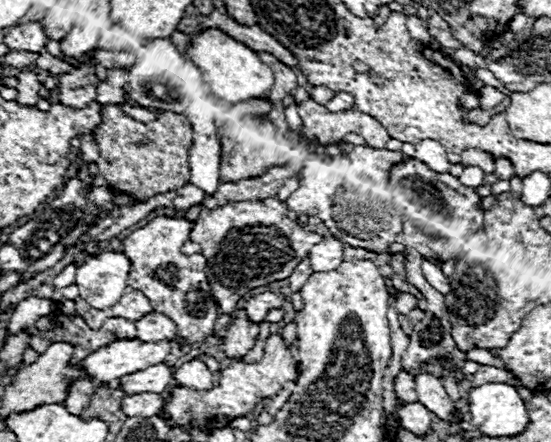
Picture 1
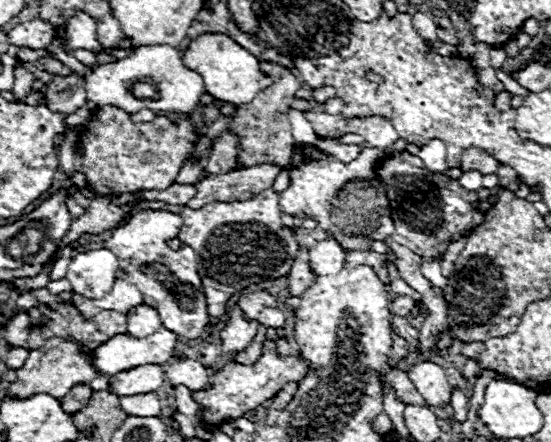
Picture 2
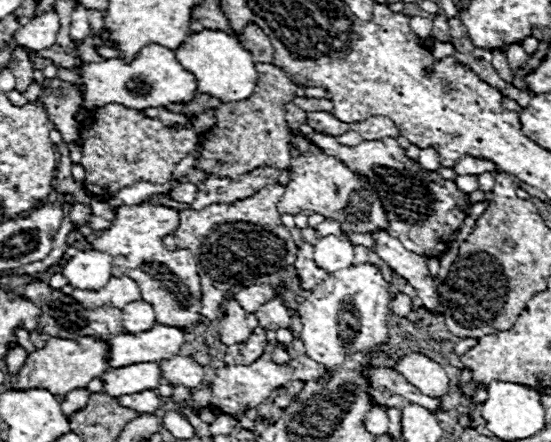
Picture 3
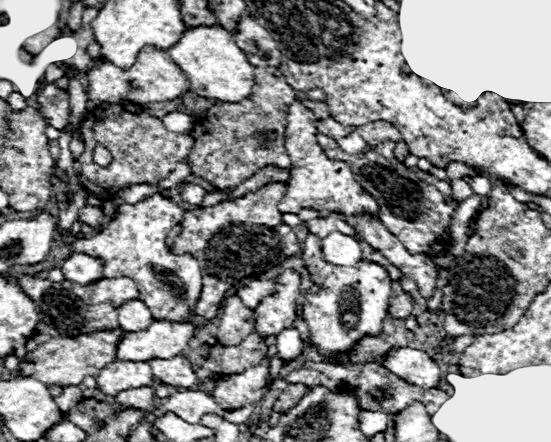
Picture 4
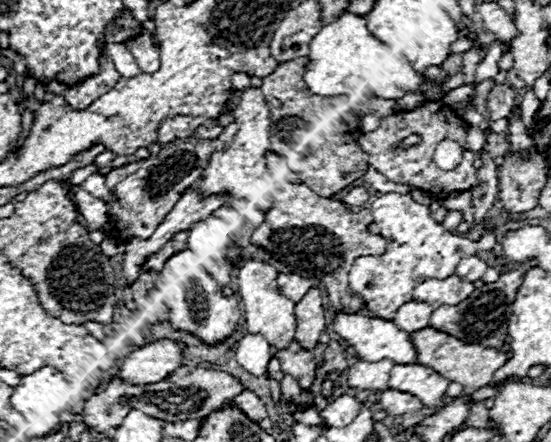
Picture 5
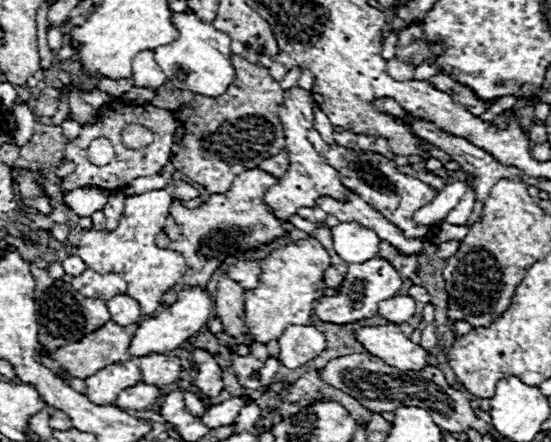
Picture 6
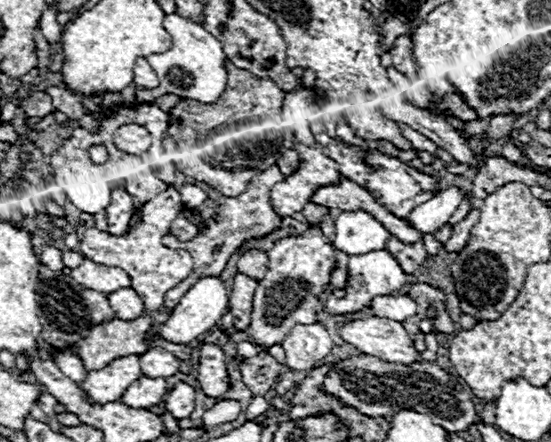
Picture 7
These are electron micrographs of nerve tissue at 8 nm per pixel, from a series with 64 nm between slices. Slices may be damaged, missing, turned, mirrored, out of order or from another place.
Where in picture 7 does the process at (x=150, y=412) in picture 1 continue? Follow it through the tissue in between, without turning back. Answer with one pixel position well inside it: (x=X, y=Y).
(x=145, y=393)

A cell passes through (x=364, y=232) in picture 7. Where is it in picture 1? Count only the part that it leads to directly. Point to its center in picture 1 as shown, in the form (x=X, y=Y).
(x=327, y=255)

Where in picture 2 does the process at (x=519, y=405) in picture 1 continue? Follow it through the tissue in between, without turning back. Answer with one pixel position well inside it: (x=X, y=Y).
(x=510, y=411)

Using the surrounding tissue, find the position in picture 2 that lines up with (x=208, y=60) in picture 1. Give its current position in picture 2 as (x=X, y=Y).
(x=214, y=67)

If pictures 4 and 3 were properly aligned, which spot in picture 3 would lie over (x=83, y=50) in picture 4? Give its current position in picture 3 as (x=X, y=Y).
(x=87, y=46)

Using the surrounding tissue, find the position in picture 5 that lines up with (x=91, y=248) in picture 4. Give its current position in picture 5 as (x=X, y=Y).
(x=457, y=251)

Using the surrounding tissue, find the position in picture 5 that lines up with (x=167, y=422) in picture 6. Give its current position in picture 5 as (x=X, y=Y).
(x=368, y=427)

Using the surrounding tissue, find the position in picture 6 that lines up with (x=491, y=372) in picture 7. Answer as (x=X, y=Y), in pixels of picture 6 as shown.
(x=486, y=371)

